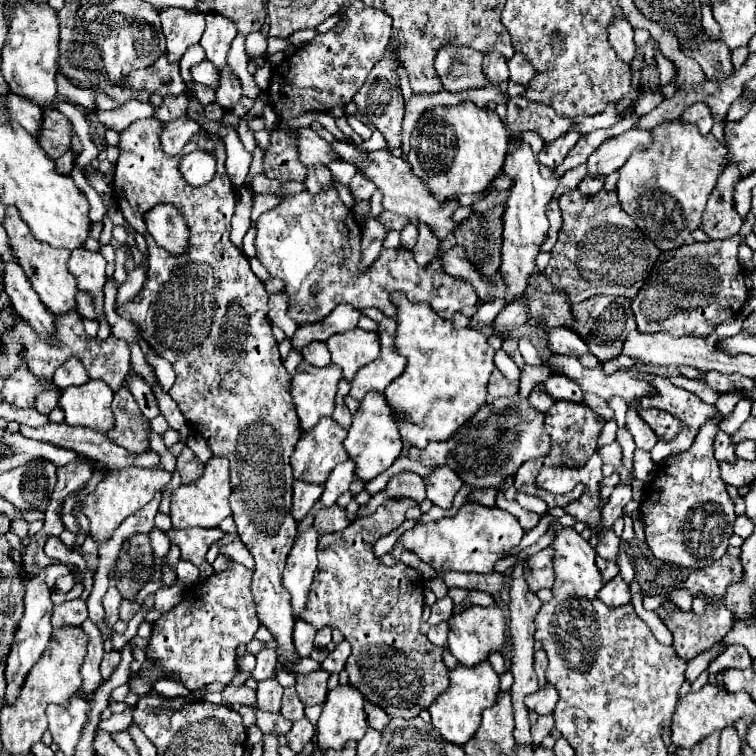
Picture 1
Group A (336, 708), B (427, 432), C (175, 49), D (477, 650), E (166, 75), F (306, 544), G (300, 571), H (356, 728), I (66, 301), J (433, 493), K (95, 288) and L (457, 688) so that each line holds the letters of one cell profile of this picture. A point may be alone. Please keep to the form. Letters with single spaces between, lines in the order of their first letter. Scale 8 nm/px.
A H
B
C
D
E
F G
I
J
K
L

